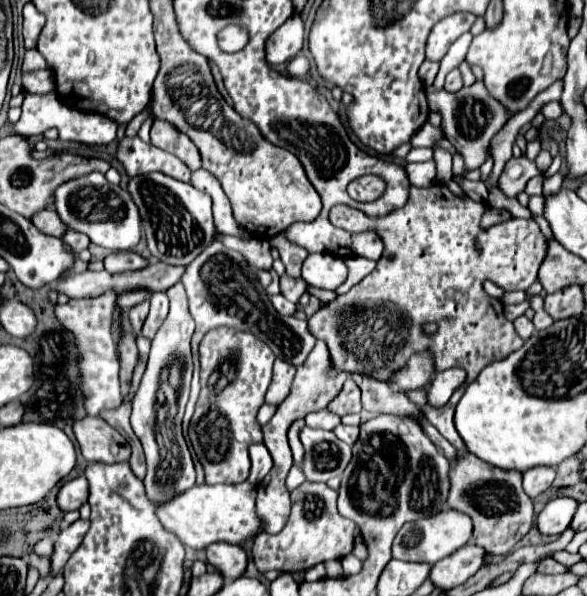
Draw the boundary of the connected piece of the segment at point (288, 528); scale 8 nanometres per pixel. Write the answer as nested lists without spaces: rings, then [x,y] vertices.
[[[303,482],[299,488],[291,492],[291,516],[285,524],[285,528],[271,536],[271,534],[259,534],[253,540],[253,562],[257,570],[263,574],[267,570],[279,570],[279,572],[307,572],[311,566],[327,560],[339,560],[347,556],[353,548],[353,532],[355,522],[341,518],[337,508],[337,490],[331,490],[323,482]]]

